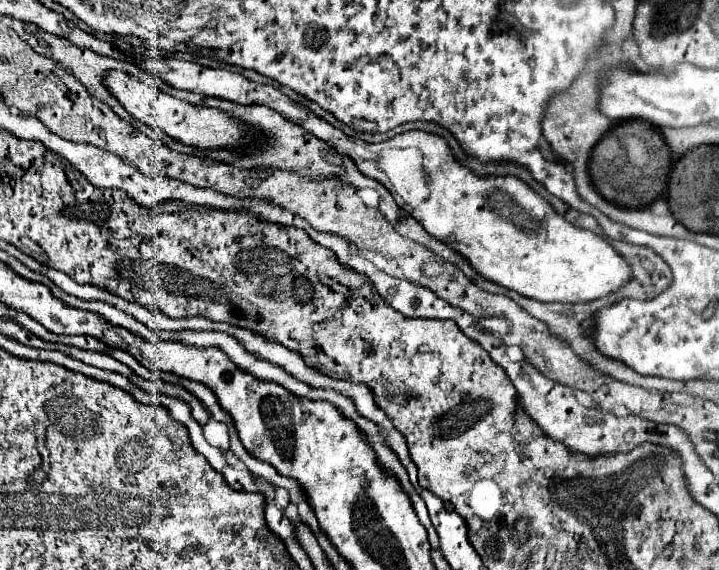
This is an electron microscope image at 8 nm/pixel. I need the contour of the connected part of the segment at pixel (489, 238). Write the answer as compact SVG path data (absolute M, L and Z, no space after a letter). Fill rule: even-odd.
M269 87L269 95L273 101L267 103L267 107L273 107L285 119L305 127L309 133L335 147L335 151L341 155L349 155L363 175L383 183L389 191L391 181L387 175L377 167L375 161L361 159L355 151L355 145L371 153L379 153L391 147L403 149L415 145L423 155L423 171L429 195L413 209L405 203L409 215L417 219L431 237L463 255L469 265L487 281L517 291L523 297L561 303L593 301L617 291L623 287L623 283L627 283L627 267L623 267L623 259L615 255L615 249L605 239L567 223L555 213L555 209L549 207L541 195L537 195L521 179L477 177L453 159L449 145L441 137L425 131L407 131L381 143L351 139L341 129L313 115L311 109L303 103L287 97L283 91Z

